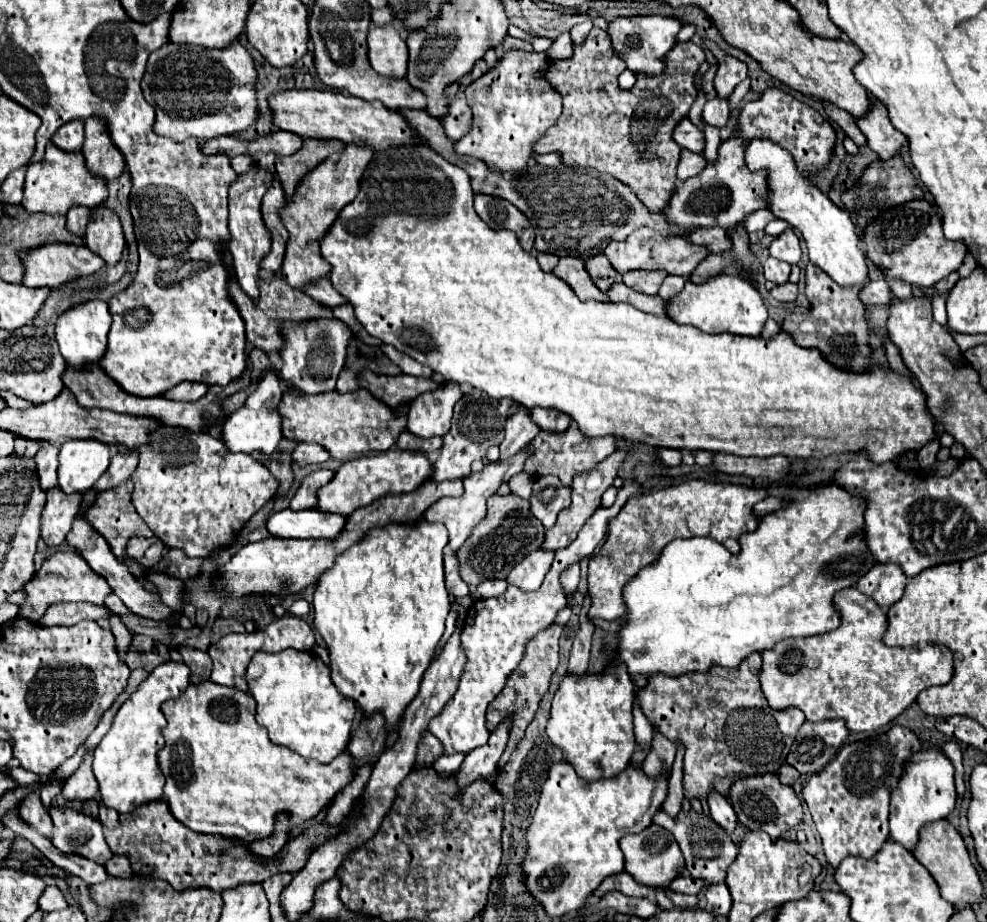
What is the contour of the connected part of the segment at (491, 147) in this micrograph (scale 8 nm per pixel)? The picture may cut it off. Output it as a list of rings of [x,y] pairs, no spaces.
[[[510,51],[492,71],[468,85],[464,93],[474,115],[474,125],[468,135],[454,143],[454,151],[482,159],[496,171],[524,171],[534,139],[542,137],[562,113],[562,95],[544,77],[538,77],[538,73],[546,71],[548,63],[544,53]]]

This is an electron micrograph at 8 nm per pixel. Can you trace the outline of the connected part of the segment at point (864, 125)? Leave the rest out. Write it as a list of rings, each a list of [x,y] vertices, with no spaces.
[[[872,99],[870,111],[864,117],[856,119],[858,129],[864,133],[868,147],[878,153],[880,159],[890,159],[896,151],[900,151],[906,137],[890,123],[886,105],[878,99]]]

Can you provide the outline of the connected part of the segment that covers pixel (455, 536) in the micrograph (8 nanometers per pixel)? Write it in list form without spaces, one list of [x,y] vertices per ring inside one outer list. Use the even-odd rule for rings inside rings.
[[[522,449],[518,455],[514,455],[514,459],[506,459],[506,463],[502,463],[502,461],[490,461],[490,463],[486,463],[480,473],[470,473],[464,479],[464,495],[462,497],[444,497],[444,499],[436,501],[422,515],[422,519],[444,523],[446,529],[448,529],[448,533],[450,533],[450,543],[448,545],[450,545],[452,551],[458,551],[462,547],[462,543],[468,539],[468,535],[474,529],[474,525],[486,517],[486,499],[490,495],[494,495],[504,481],[508,481],[512,475],[516,475],[516,473],[520,473],[524,469],[526,455],[528,455],[528,451]]]

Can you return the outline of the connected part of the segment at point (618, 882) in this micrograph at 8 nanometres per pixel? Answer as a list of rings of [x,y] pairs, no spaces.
[[[626,871],[618,873],[618,875],[610,875],[604,879],[604,883],[594,891],[596,897],[602,897],[608,891],[620,891],[624,895],[632,895],[632,897],[648,897],[652,893],[650,887],[640,885],[634,881],[634,877],[630,877]]]

